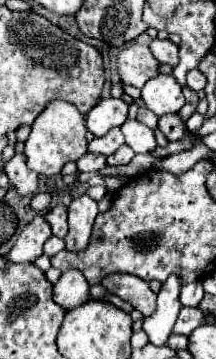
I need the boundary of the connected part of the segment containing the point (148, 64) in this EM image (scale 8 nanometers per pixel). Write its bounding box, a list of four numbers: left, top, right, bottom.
[118,44,160,88]

